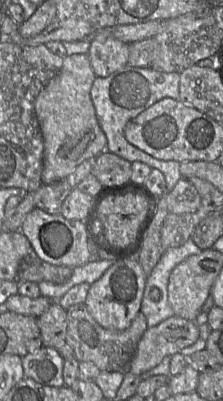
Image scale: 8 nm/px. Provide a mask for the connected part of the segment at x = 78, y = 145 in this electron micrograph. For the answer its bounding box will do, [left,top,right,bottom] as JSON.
[34,54,107,185]

